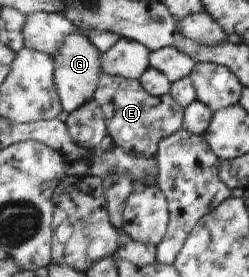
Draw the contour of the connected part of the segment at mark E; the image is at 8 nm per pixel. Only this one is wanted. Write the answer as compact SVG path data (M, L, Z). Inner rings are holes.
M103 73L94 99L103 110L109 135L123 152L132 157L155 156L159 150L159 141L175 134L183 126L184 106L177 104L169 93L163 97L153 96L137 79Z

